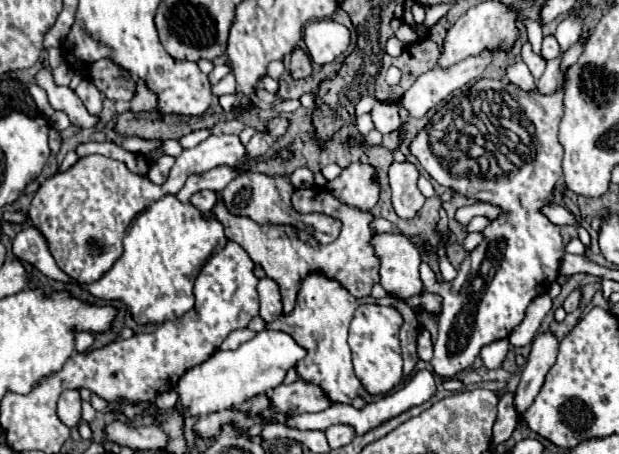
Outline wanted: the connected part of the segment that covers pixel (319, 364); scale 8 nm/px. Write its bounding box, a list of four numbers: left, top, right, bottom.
[267,275,377,403]

